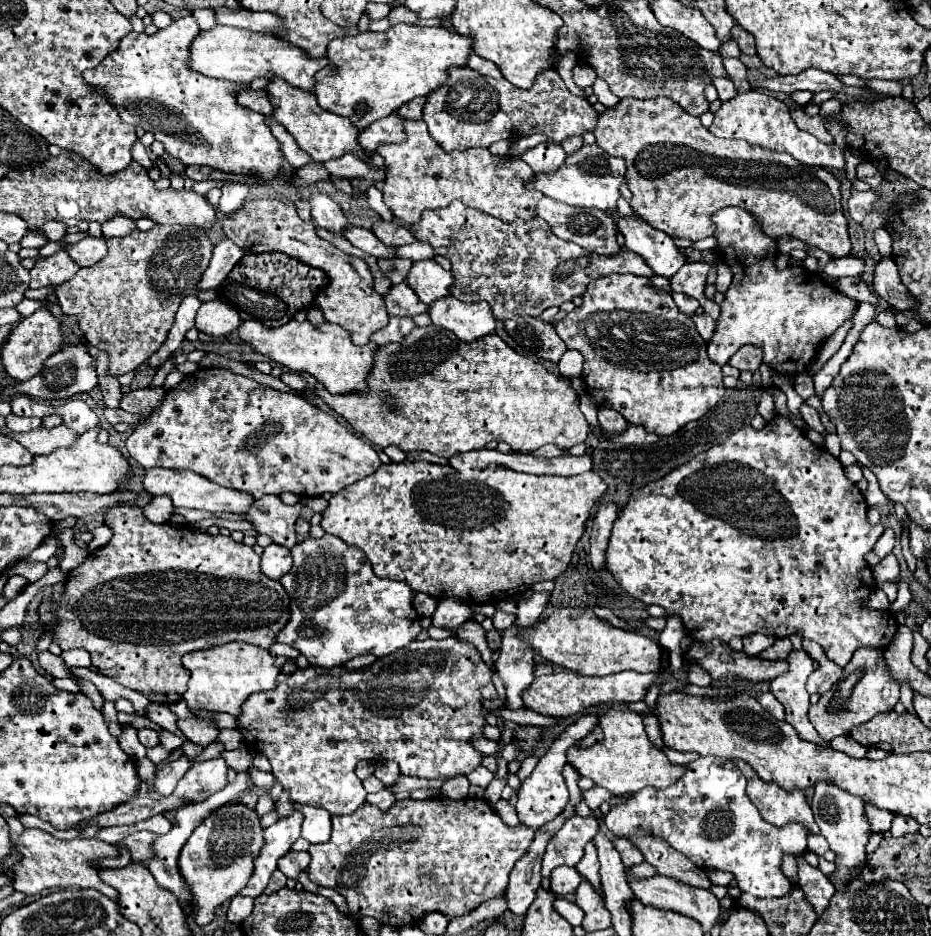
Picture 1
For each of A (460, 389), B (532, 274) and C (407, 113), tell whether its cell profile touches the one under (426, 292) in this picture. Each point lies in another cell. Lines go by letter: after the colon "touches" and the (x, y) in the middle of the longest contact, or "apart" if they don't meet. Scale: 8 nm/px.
A: apart
B: touches (452, 283)
C: apart

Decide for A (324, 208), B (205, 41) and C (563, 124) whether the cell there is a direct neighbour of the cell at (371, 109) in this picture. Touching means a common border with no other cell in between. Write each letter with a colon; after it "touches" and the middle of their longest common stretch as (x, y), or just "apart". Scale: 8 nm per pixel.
A: apart
B: touches (321, 69)
C: touches (447, 78)

